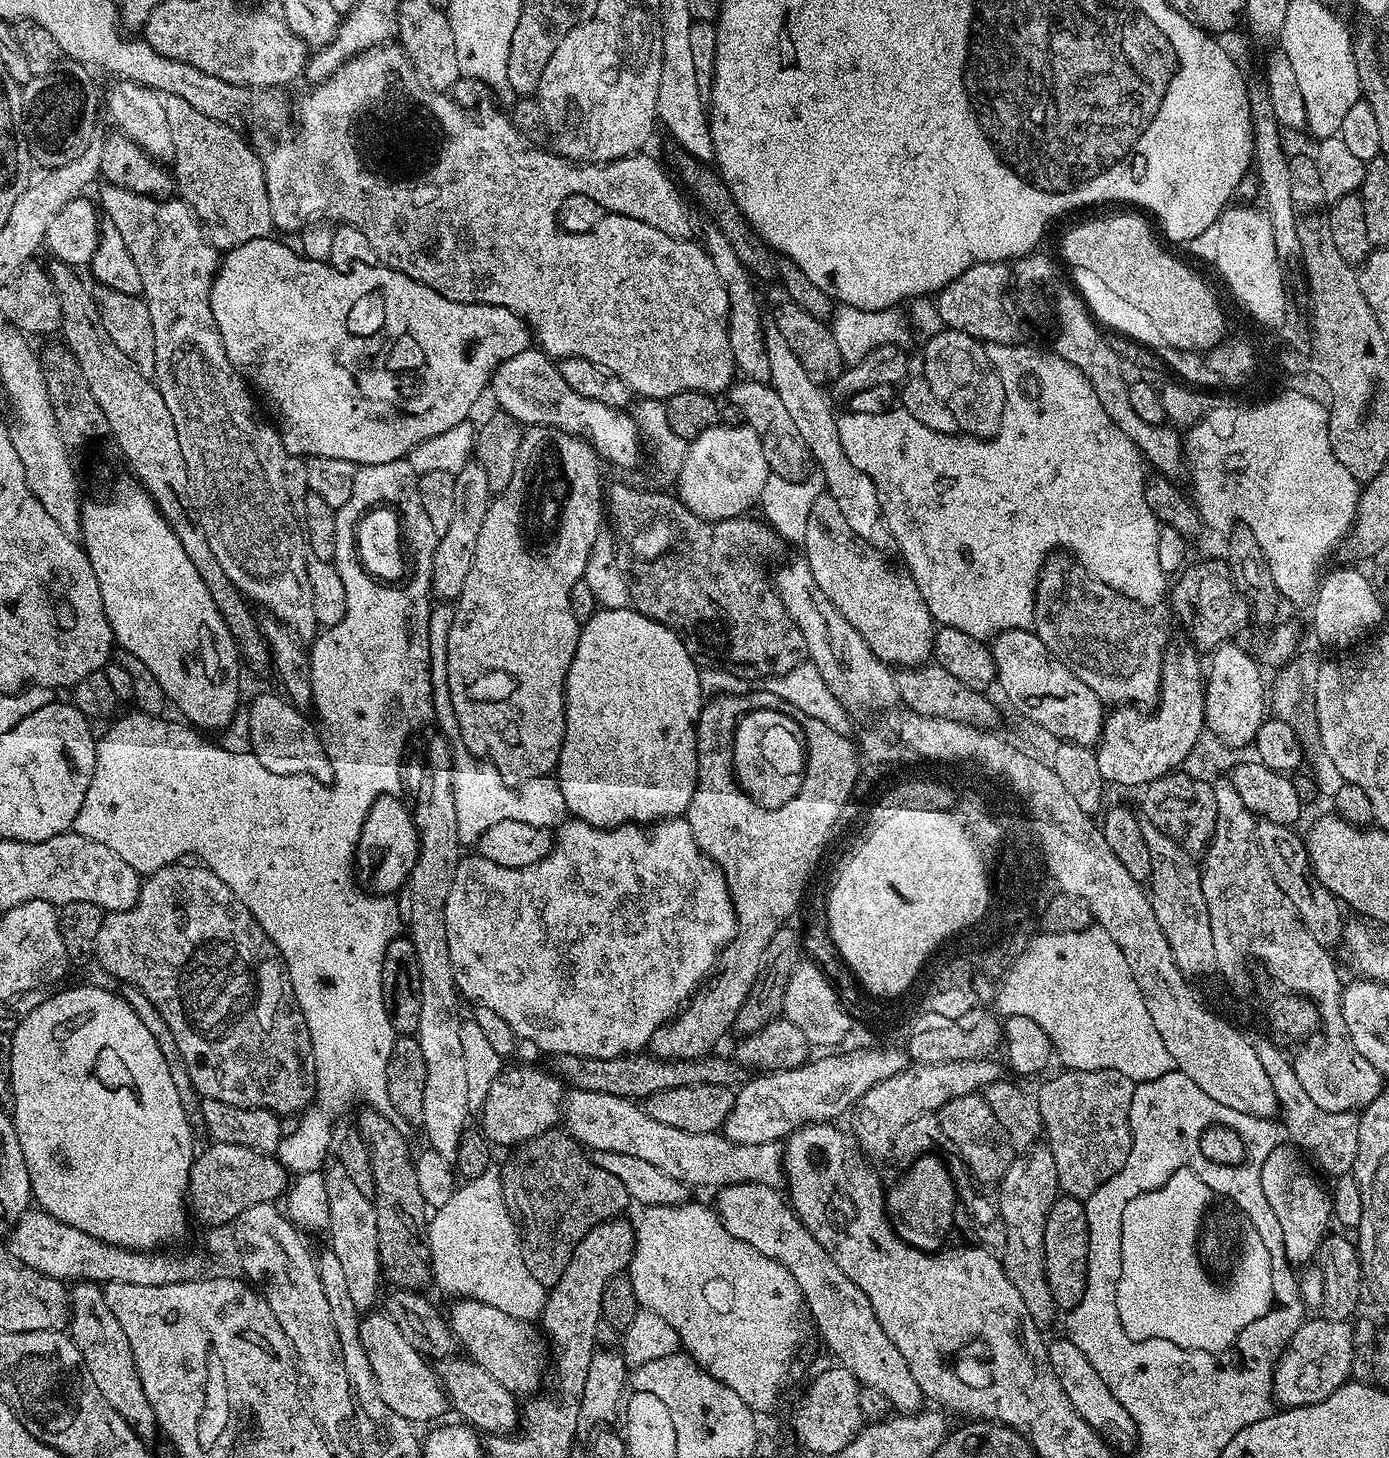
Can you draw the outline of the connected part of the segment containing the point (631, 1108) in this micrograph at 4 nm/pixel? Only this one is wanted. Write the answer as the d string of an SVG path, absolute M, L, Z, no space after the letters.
M569 1091L562 1109L566 1131L578 1144L593 1153L613 1151L632 1154L650 1162L670 1178L687 1186L701 1184L704 1188L719 1190L725 1184L779 1185L785 1179L784 1151L775 1144L736 1144L724 1135L714 1132L694 1134L686 1130L674 1130L666 1122L658 1122L635 1100L627 1100L614 1094Z

